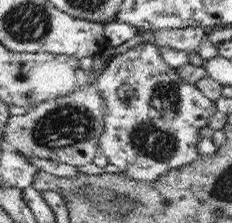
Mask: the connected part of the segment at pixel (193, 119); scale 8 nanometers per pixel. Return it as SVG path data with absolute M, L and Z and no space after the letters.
M138 44L125 53L114 55L99 71L95 85L105 104L105 129L100 137L99 152L132 181L137 184L155 182L164 173L192 163L193 159L199 157L199 129L207 126L209 117L215 113L215 105L196 84L187 83L175 68L165 63L155 44Z

